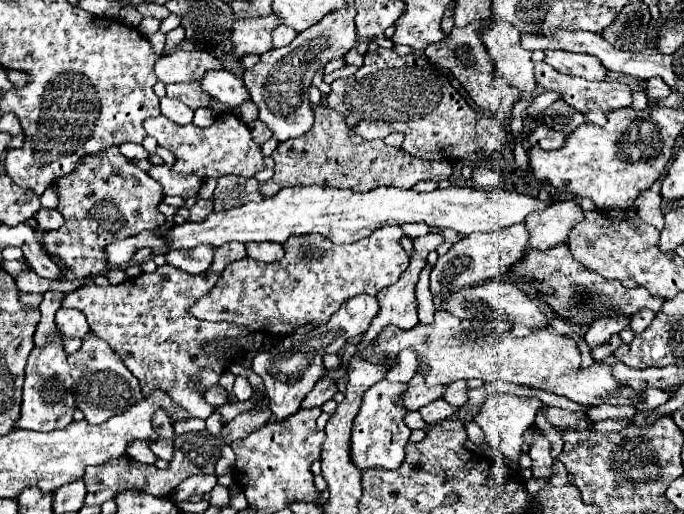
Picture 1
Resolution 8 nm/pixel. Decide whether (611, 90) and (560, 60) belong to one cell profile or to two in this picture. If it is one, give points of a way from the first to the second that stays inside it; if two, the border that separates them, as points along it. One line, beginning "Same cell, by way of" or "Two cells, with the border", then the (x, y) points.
Two cells, with the border (544, 62), (560, 73), (583, 77), (588, 79), (588, 81), (600, 82), (607, 79)

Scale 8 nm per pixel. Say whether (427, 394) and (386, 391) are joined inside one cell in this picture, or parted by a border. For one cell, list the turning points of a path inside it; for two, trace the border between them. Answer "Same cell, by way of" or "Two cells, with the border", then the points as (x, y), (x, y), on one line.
Two cells, with the border (409, 383), (409, 391), (402, 397), (402, 400), (400, 402), (405, 408), (409, 410), (409, 412)

